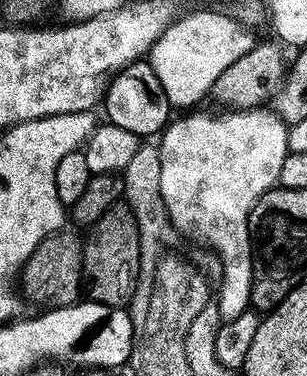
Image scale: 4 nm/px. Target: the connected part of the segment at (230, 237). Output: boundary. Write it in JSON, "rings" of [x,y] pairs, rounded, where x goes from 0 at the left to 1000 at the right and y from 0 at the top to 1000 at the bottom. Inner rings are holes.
{"rings":[[[824,290],[814,295],[746,295],[704,301],[717,306],[625,306],[638,301],[599,301],[590,316],[564,314],[550,324],[541,346],[518,362],[521,402],[515,420],[524,428],[524,519],[534,527],[534,559],[544,580],[554,585],[557,601],[583,614],[590,625],[616,638],[642,636],[651,646],[668,646],[678,657],[704,665],[710,686],[730,697],[730,755],[713,755],[710,785],[720,798],[756,793],[769,795],[782,785],[782,753],[795,758],[818,755],[821,747],[821,691],[814,686],[814,649],[808,644],[808,569],[814,556],[840,535],[840,524],[853,524],[889,497],[902,495],[912,452],[919,449],[919,428],[941,407],[938,396],[938,343],[941,330],[919,324],[896,295],[883,290]]]}

